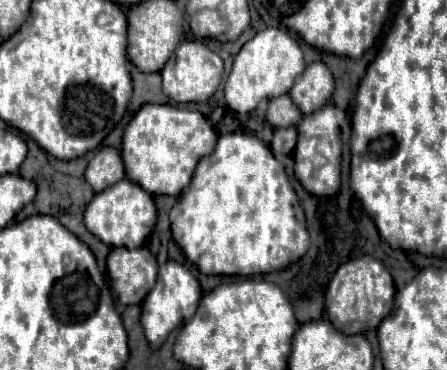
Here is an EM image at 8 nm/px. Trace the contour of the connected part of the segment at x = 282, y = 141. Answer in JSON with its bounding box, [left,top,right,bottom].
[271,128,297,156]

